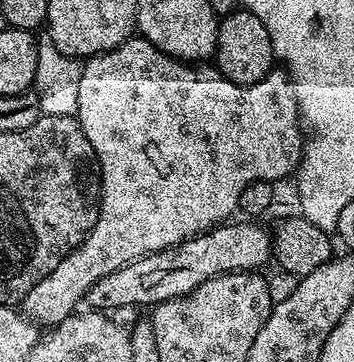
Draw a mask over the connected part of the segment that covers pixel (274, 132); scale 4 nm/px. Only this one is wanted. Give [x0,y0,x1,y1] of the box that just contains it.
[19,34,303,326]

